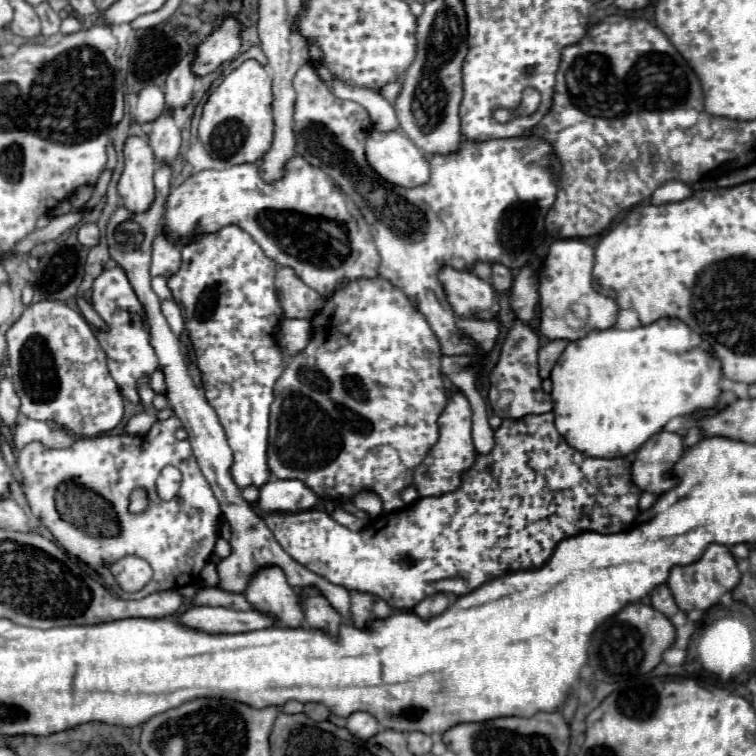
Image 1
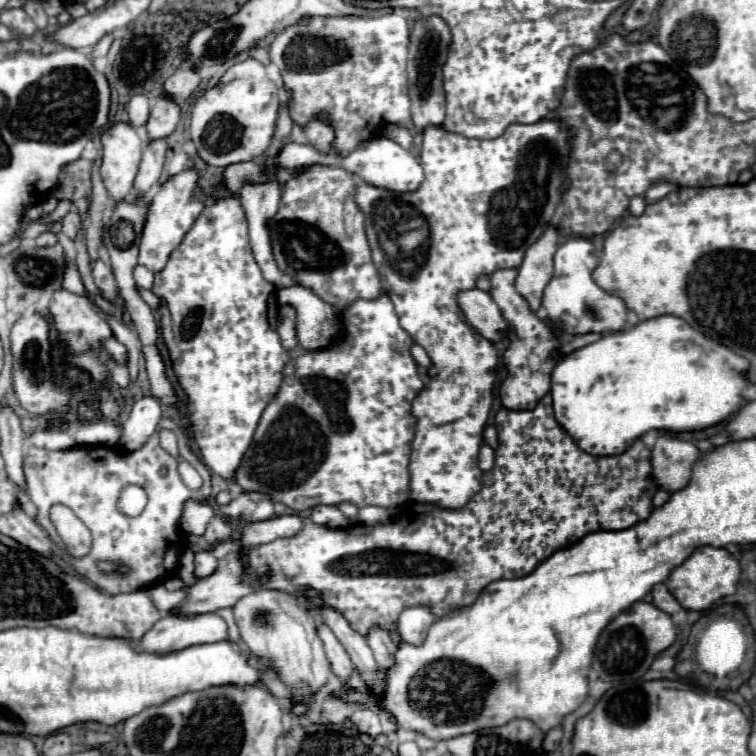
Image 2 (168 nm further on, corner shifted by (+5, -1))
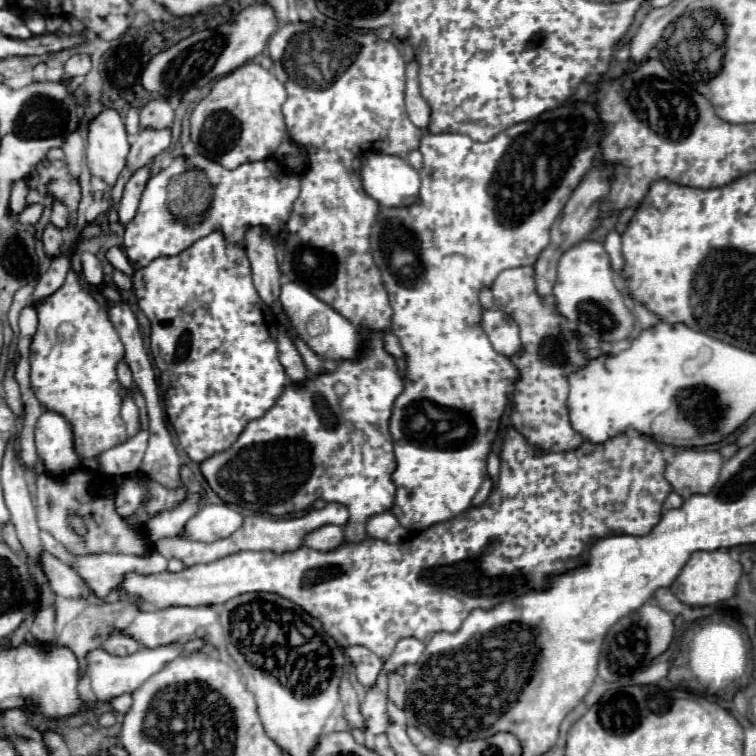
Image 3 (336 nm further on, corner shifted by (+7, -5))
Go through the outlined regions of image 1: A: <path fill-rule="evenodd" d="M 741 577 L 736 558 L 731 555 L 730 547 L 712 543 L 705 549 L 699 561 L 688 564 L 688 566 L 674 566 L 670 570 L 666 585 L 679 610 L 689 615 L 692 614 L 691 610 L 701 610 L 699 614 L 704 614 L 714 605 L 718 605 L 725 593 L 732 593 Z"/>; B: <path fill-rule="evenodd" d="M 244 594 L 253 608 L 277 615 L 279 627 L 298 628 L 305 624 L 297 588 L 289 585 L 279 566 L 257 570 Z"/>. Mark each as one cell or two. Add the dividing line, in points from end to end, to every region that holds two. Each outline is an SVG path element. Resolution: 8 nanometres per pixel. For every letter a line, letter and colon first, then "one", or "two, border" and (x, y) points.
A: one
B: one

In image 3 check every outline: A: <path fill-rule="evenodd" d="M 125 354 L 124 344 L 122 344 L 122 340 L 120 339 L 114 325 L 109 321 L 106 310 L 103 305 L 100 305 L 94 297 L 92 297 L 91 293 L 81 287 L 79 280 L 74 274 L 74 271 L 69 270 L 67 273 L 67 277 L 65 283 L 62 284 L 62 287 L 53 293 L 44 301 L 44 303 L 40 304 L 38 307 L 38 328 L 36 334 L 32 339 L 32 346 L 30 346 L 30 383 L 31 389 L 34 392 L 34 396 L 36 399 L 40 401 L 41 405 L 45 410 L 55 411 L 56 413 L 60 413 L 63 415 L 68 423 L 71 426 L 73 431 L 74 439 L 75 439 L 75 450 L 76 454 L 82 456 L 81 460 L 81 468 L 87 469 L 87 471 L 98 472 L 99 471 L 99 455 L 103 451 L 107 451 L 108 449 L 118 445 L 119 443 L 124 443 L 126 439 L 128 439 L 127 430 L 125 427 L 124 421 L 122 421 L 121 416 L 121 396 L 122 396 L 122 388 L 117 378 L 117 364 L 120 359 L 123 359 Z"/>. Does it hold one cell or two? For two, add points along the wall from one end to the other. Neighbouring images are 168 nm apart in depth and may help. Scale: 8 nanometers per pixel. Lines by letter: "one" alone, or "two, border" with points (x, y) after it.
A: one

